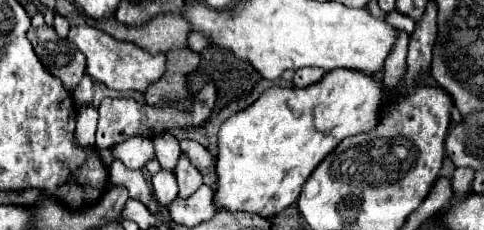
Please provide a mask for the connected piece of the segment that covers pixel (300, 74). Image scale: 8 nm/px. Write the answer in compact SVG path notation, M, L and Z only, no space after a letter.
M304 68L304 70L296 70L296 74L294 74L294 84L298 86L298 88L302 88L302 86L310 86L310 84L316 84L316 82L320 82L322 78L324 78L324 70L316 70L316 68Z

